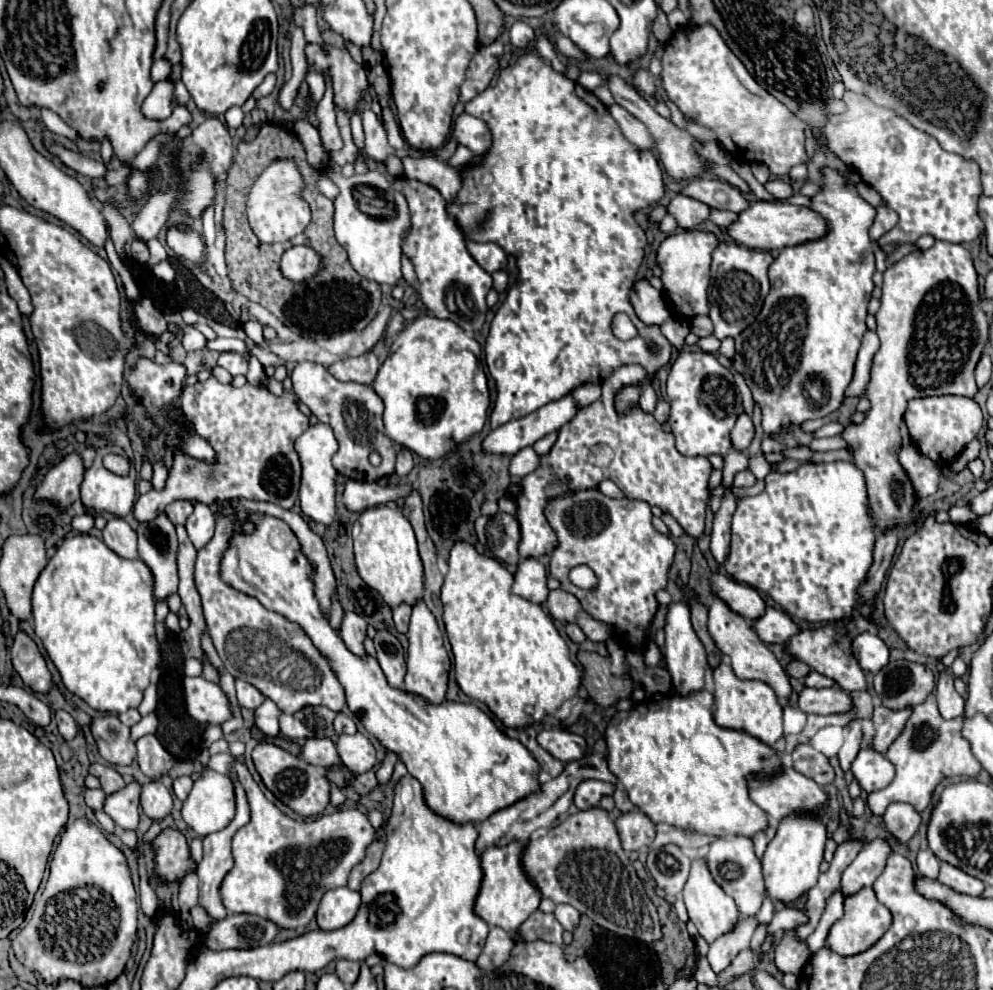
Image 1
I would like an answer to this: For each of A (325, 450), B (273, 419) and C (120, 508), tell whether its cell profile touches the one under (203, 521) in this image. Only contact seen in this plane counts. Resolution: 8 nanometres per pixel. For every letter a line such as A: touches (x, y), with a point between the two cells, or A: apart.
A: apart
B: touches (204, 503)
C: apart

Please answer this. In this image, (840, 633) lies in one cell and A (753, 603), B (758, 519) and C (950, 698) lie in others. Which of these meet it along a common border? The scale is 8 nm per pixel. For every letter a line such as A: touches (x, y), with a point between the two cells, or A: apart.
A: apart
B: touches (828, 623)
C: apart

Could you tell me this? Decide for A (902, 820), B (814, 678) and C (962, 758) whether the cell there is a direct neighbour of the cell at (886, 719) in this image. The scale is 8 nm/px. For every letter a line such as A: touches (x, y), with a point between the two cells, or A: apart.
A: apart
B: apart
C: touches (899, 733)

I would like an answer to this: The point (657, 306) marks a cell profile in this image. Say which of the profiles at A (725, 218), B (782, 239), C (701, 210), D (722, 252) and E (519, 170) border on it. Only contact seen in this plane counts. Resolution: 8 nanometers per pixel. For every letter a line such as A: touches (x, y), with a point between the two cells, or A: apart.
A: apart
B: apart
C: apart
D: apart
E: touches (636, 312)

